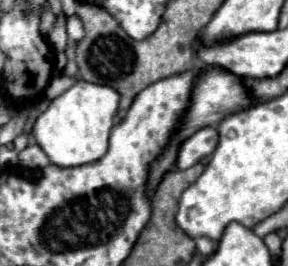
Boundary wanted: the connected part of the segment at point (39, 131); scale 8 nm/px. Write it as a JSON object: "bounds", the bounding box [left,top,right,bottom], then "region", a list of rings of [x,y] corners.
{"bounds":[34,82,118,168],"region":[[[76,82],[70,90],[54,98],[46,112],[34,124],[36,144],[44,150],[50,164],[58,168],[72,168],[102,158],[108,150],[108,136],[118,110],[118,94],[110,86],[96,86],[90,82]]]}

